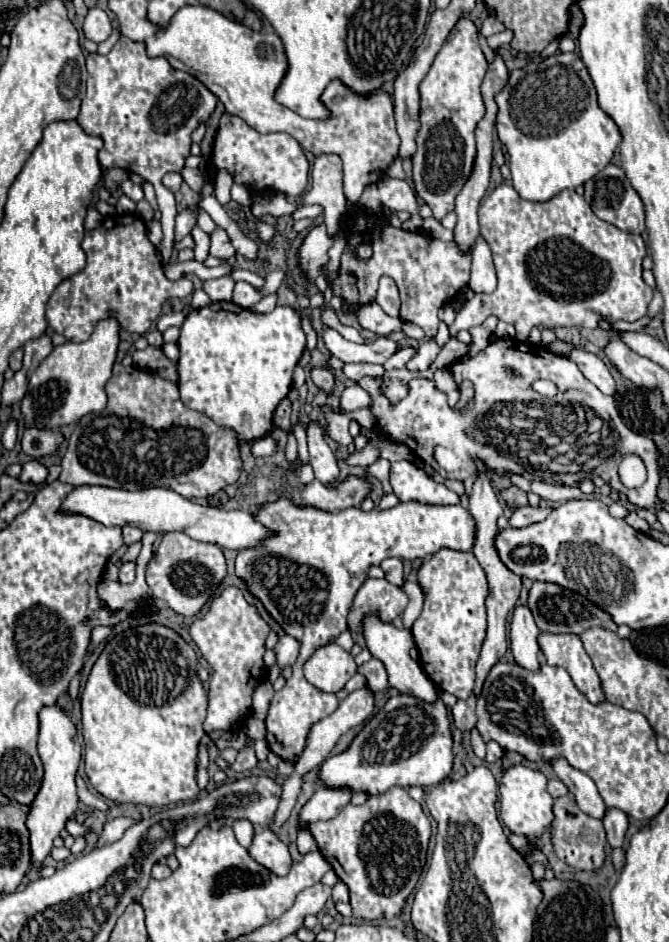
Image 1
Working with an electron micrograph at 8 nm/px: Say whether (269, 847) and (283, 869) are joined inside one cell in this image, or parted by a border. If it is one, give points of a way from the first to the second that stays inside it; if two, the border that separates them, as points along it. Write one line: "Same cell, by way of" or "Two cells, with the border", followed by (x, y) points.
Same cell, by way of (276, 860)

